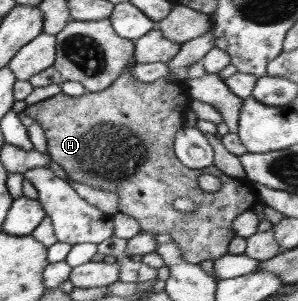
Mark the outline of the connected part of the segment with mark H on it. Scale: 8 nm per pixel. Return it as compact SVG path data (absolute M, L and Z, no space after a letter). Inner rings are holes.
M122 71L108 88L100 92L86 92L79 97L60 92L36 105L28 105L23 112L42 127L48 140L51 161L58 164L68 178L90 188L115 192L119 196L119 211L135 218L143 232L170 236L186 262L199 264L203 260L214 260L229 253L229 244L235 237L231 227L234 219L253 207L257 199L249 182L231 178L212 165L204 173L219 177L222 186L216 192L206 192L200 188L197 180L202 172L190 170L178 161L173 148L174 138L183 126L182 121L191 102L185 86L175 80L158 79L143 83L138 79L132 80L126 71ZM176 198L191 198L195 209L192 212L176 210L173 207Z

